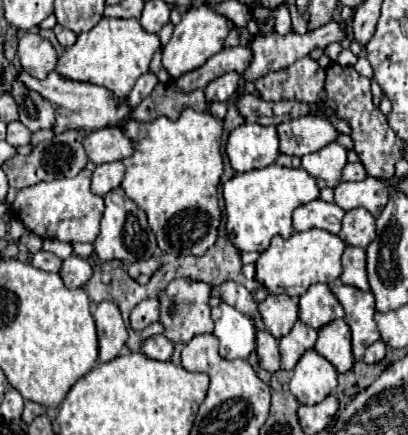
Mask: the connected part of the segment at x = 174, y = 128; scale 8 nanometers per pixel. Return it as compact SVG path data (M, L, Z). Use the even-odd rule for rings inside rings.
M184 109L178 121L168 121L166 117L158 117L156 121L136 123L130 121L124 131L134 143L134 155L124 159L126 175L122 181L122 189L126 195L146 211L152 233L158 239L158 247L164 253L180 253L180 255L204 255L212 243L218 239L218 227L222 211L218 207L218 183L224 171L222 163L222 119L214 117L208 111Z

